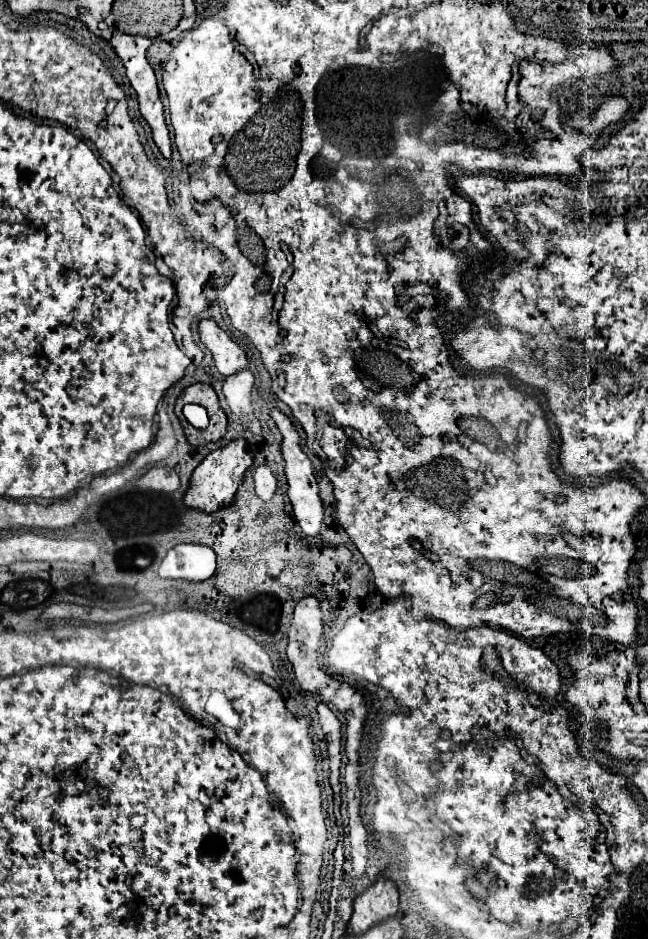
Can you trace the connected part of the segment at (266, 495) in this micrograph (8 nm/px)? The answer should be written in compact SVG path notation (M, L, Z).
M258 466L256 470L254 470L254 486L256 486L256 494L258 494L258 498L262 498L262 500L272 500L272 496L274 496L274 492L276 492L276 478L274 478L274 474L272 474L272 470L268 468L268 466Z

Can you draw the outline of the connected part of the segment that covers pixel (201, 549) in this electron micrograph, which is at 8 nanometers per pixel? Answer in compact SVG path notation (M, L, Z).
M178 544L164 556L160 578L182 578L190 582L208 580L216 570L216 554L210 546Z

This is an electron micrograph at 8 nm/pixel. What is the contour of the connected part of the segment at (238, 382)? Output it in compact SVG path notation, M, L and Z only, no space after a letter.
M240 370L240 374L232 374L224 378L222 392L226 396L226 402L232 410L234 416L242 422L244 428L248 428L254 434L260 434L260 422L252 412L252 386L254 386L254 376L250 370Z

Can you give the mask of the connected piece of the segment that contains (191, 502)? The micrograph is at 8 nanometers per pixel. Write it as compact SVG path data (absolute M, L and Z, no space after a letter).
M234 440L228 446L210 452L204 462L194 470L192 478L190 478L190 488L184 494L184 504L188 508L196 508L202 510L206 514L216 512L222 506L228 506L238 490L238 486L242 484L244 472L248 470L248 466L252 464L252 454L248 450L248 442L246 440Z

